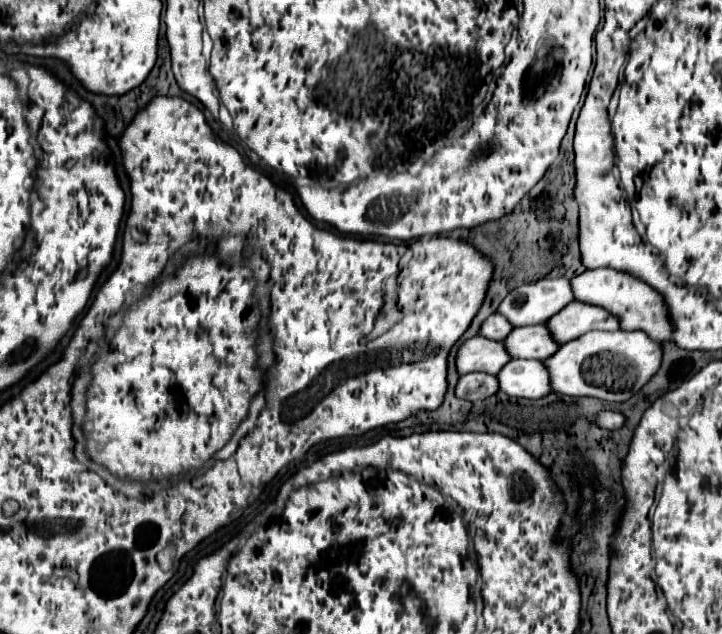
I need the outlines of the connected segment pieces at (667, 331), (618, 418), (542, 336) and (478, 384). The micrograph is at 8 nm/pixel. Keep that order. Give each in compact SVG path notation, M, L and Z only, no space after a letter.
M613 268L585 270L583 274L571 278L571 290L573 290L575 300L593 304L593 306L599 306L599 308L605 308L607 312L611 312L619 320L619 328L623 332L641 330L655 342L669 340L669 336L671 336L671 320L669 320L663 298L653 288L649 288L645 282L637 280L631 274L617 272Z
M603 410L595 418L595 424L599 428L605 428L605 430L619 430L623 426L623 422L625 422L623 414L621 412L611 412L611 410Z
M545 324L513 328L507 340L503 340L503 346L507 346L507 352L511 352L511 358L525 360L545 360L559 348Z
M471 372L471 374L463 374L457 380L455 396L469 402L477 402L493 396L497 390L499 390L499 384L495 376L485 372Z

